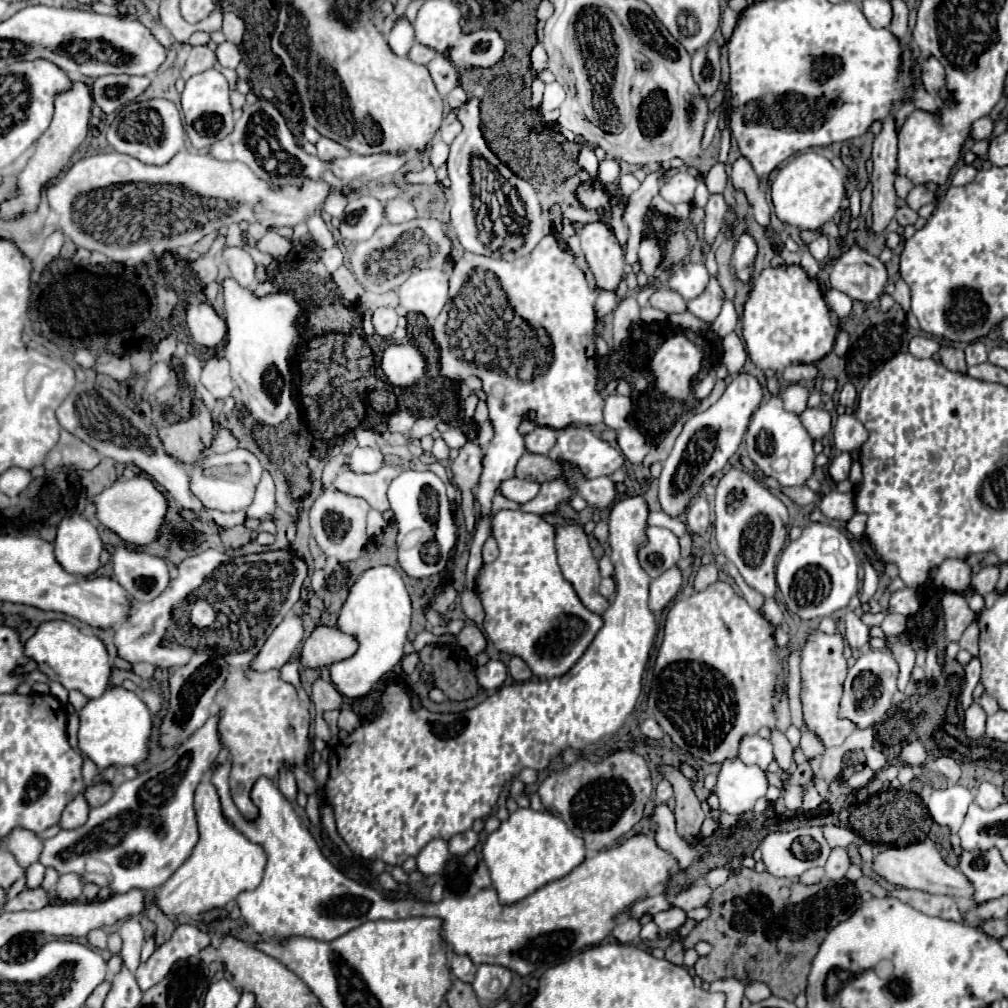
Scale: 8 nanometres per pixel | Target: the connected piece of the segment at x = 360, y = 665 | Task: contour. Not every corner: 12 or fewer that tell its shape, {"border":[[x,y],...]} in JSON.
{"border":[[393,566],[349,588],[335,626],[359,648],[329,666],[361,698],[401,662],[411,600]]}

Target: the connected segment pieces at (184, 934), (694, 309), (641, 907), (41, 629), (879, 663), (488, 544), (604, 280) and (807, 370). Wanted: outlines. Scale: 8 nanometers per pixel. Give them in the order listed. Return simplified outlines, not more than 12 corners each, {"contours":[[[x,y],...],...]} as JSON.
{"contours":[[[191,924],[177,926],[137,968],[143,992],[167,976],[177,960],[197,956],[209,936]],[[717,278],[687,302],[687,310],[711,324],[721,312],[723,294]],[[667,894],[649,896],[627,910],[627,916],[641,918],[671,910]],[[67,620],[39,624],[25,642],[49,680],[87,698],[109,686],[97,636]],[[869,650],[849,668],[839,718],[873,728],[891,710],[899,666]],[[490,534],[483,546],[483,561],[493,562],[499,555],[497,542]],[[597,220],[579,238],[597,286],[623,280],[623,248]],[[793,364],[785,368],[787,382],[809,382],[817,378],[815,364]]]}

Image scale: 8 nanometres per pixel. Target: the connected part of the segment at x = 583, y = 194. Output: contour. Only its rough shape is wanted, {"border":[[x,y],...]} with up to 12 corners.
{"border":[[581,182],[575,198],[583,210],[605,212],[625,200],[609,196],[601,186]]}

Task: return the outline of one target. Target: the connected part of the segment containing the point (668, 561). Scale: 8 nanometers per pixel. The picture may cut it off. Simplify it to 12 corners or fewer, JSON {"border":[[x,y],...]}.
{"border":[[651,526],[639,566],[657,578],[677,564],[679,538]]}

